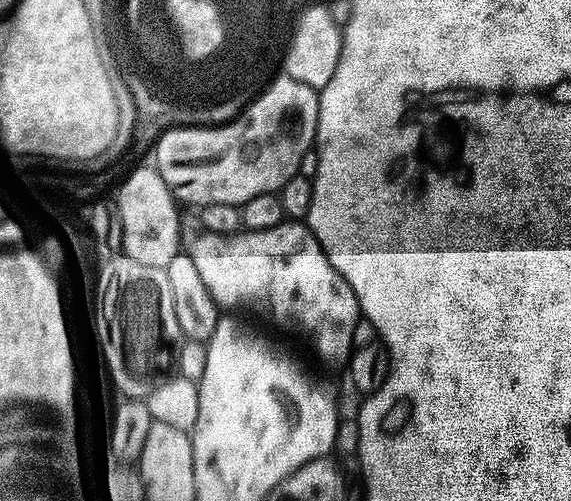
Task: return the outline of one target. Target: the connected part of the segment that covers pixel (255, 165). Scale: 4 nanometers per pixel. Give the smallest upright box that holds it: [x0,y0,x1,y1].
[154,78,320,206]

